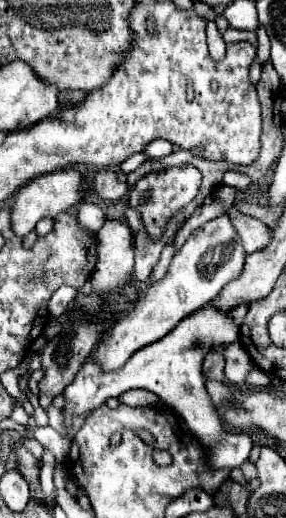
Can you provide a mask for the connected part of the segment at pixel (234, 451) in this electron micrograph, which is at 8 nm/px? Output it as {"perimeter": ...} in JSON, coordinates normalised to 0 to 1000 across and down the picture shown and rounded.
{"perimeter":[[[727,589],[720,597],[636,616],[580,651],[566,651],[566,658],[497,670],[483,681],[469,681],[469,689],[455,689],[455,697],[441,697],[427,712],[399,712],[399,720],[364,720],[364,712],[343,712],[343,705],[329,705],[329,697],[301,697],[301,705],[287,705],[273,720],[273,732],[259,732],[259,739],[231,751],[231,836],[252,836],[252,805],[343,790],[350,782],[364,782],[378,766],[413,766],[448,751],[510,751],[552,763],[580,782],[594,782],[636,801],[664,832],[699,847],[706,859],[720,859],[727,898],[748,898],[755,905],[846,898],[867,886],[874,867],[888,859],[881,844],[867,832],[839,840],[797,840],[783,832],[762,793],[741,782],[706,732],[713,685],[825,654],[832,631],[818,616],[790,604],[762,604],[741,589]]]}

